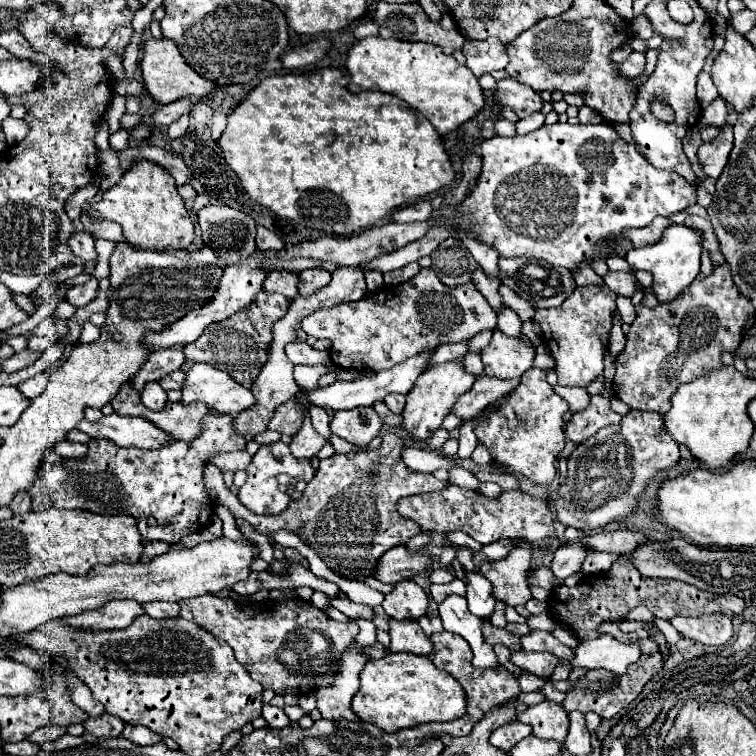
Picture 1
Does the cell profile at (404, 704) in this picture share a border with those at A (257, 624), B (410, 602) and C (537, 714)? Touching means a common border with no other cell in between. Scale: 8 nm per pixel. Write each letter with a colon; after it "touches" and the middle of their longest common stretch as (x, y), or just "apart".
A: touches (379, 658)
B: apart
C: apart

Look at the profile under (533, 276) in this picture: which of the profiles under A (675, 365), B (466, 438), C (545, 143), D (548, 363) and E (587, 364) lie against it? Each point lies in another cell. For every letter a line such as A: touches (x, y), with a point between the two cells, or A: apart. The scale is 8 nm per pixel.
A: apart
B: apart
C: touches (537, 259)
D: apart
E: touches (557, 305)

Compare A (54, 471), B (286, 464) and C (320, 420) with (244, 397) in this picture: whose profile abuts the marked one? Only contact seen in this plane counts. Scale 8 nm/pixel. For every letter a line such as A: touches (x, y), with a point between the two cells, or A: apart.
A: touches (220, 412)
B: apart
C: apart

